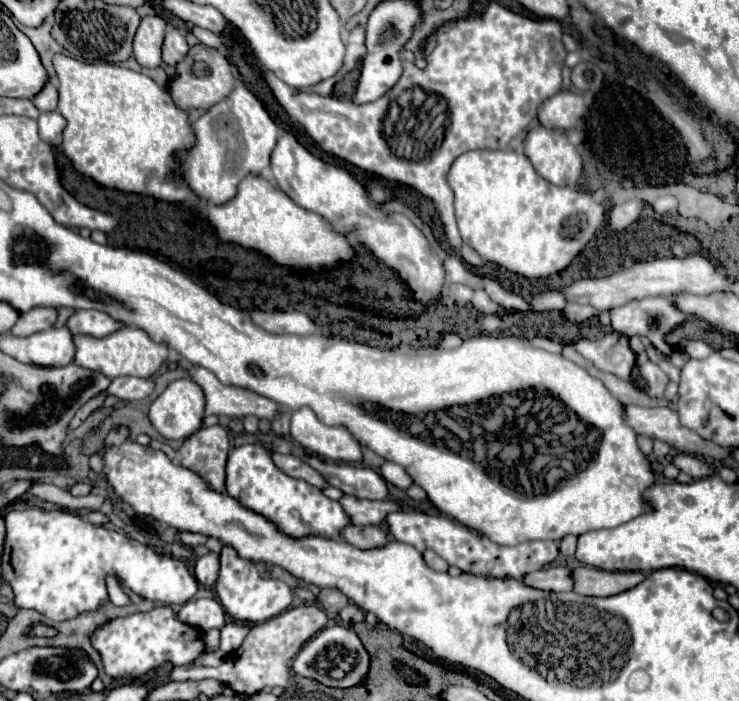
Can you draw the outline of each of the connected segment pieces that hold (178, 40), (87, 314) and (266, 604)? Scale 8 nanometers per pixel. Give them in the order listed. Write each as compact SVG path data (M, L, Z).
M169 24L167 32L165 32L165 42L163 42L163 60L165 60L165 64L175 66L179 60L183 60L187 50L189 50L189 46L187 46L185 34Z
M77 310L69 322L67 322L69 330L73 334L87 334L87 336L107 336L119 328L123 328L125 324L107 316L107 312L95 312L95 310Z
M223 546L219 560L221 560L221 568L219 568L219 578L215 582L215 594L219 596L219 602L225 614L235 622L263 624L269 618L279 616L291 606L291 600L293 600L291 588L281 580L261 578L253 560L241 558L231 546Z

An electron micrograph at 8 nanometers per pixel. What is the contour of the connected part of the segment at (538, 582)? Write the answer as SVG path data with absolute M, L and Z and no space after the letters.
M549 566L541 568L537 572L531 572L523 578L523 582L531 588L539 590L553 590L553 592L563 592L563 590L573 590L573 580L571 580L571 570L567 566Z

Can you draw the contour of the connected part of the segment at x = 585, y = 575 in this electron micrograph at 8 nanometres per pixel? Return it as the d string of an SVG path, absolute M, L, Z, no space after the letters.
M591 566L573 570L575 592L583 596L613 596L635 588L645 580L643 572L605 572Z

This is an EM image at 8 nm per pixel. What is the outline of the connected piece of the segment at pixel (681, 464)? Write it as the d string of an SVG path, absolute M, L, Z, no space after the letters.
M679 452L675 458L673 458L673 464L681 470L681 472L685 472L685 474L689 474L691 478L705 478L705 476L709 476L711 474L711 468L705 464L705 460L703 458L699 458L699 456L693 456L693 454L683 454L683 452Z

